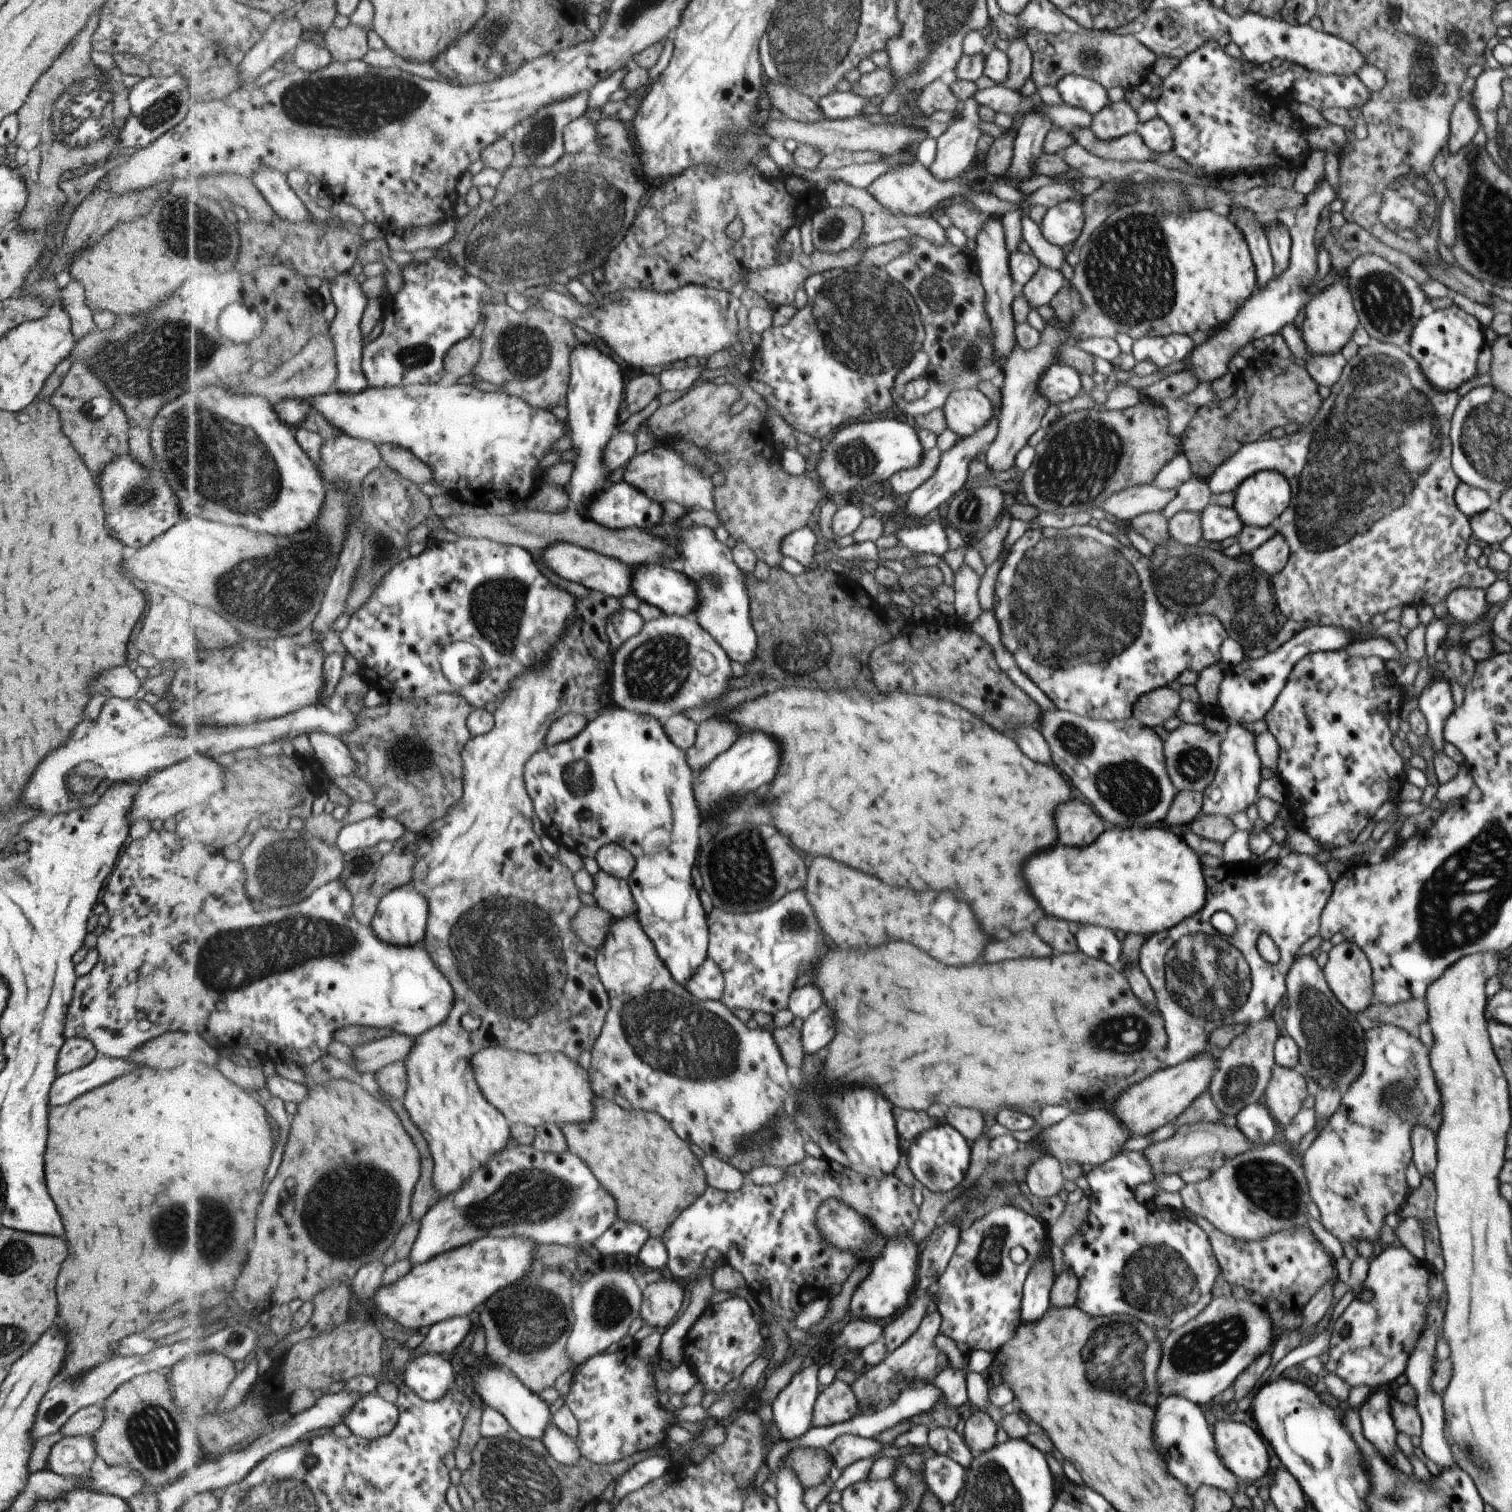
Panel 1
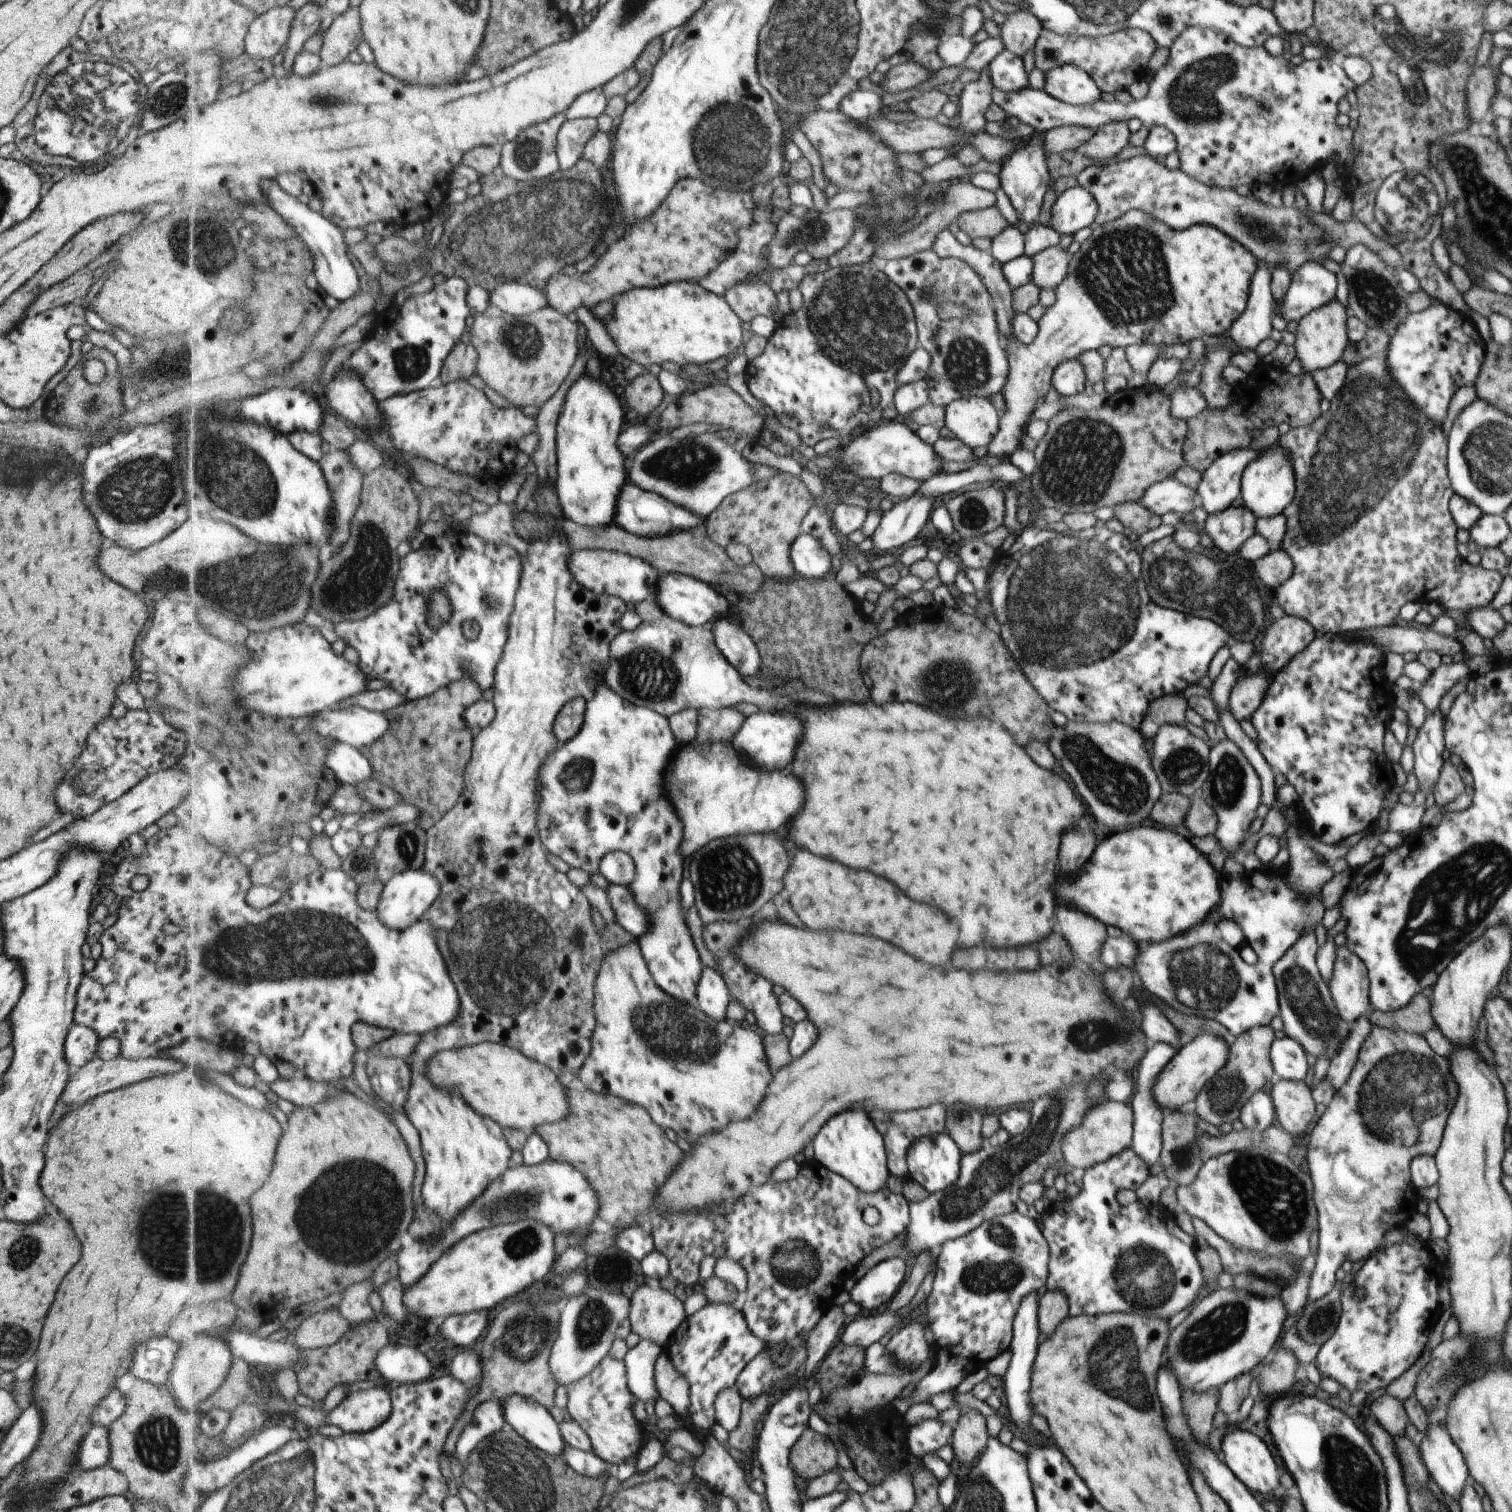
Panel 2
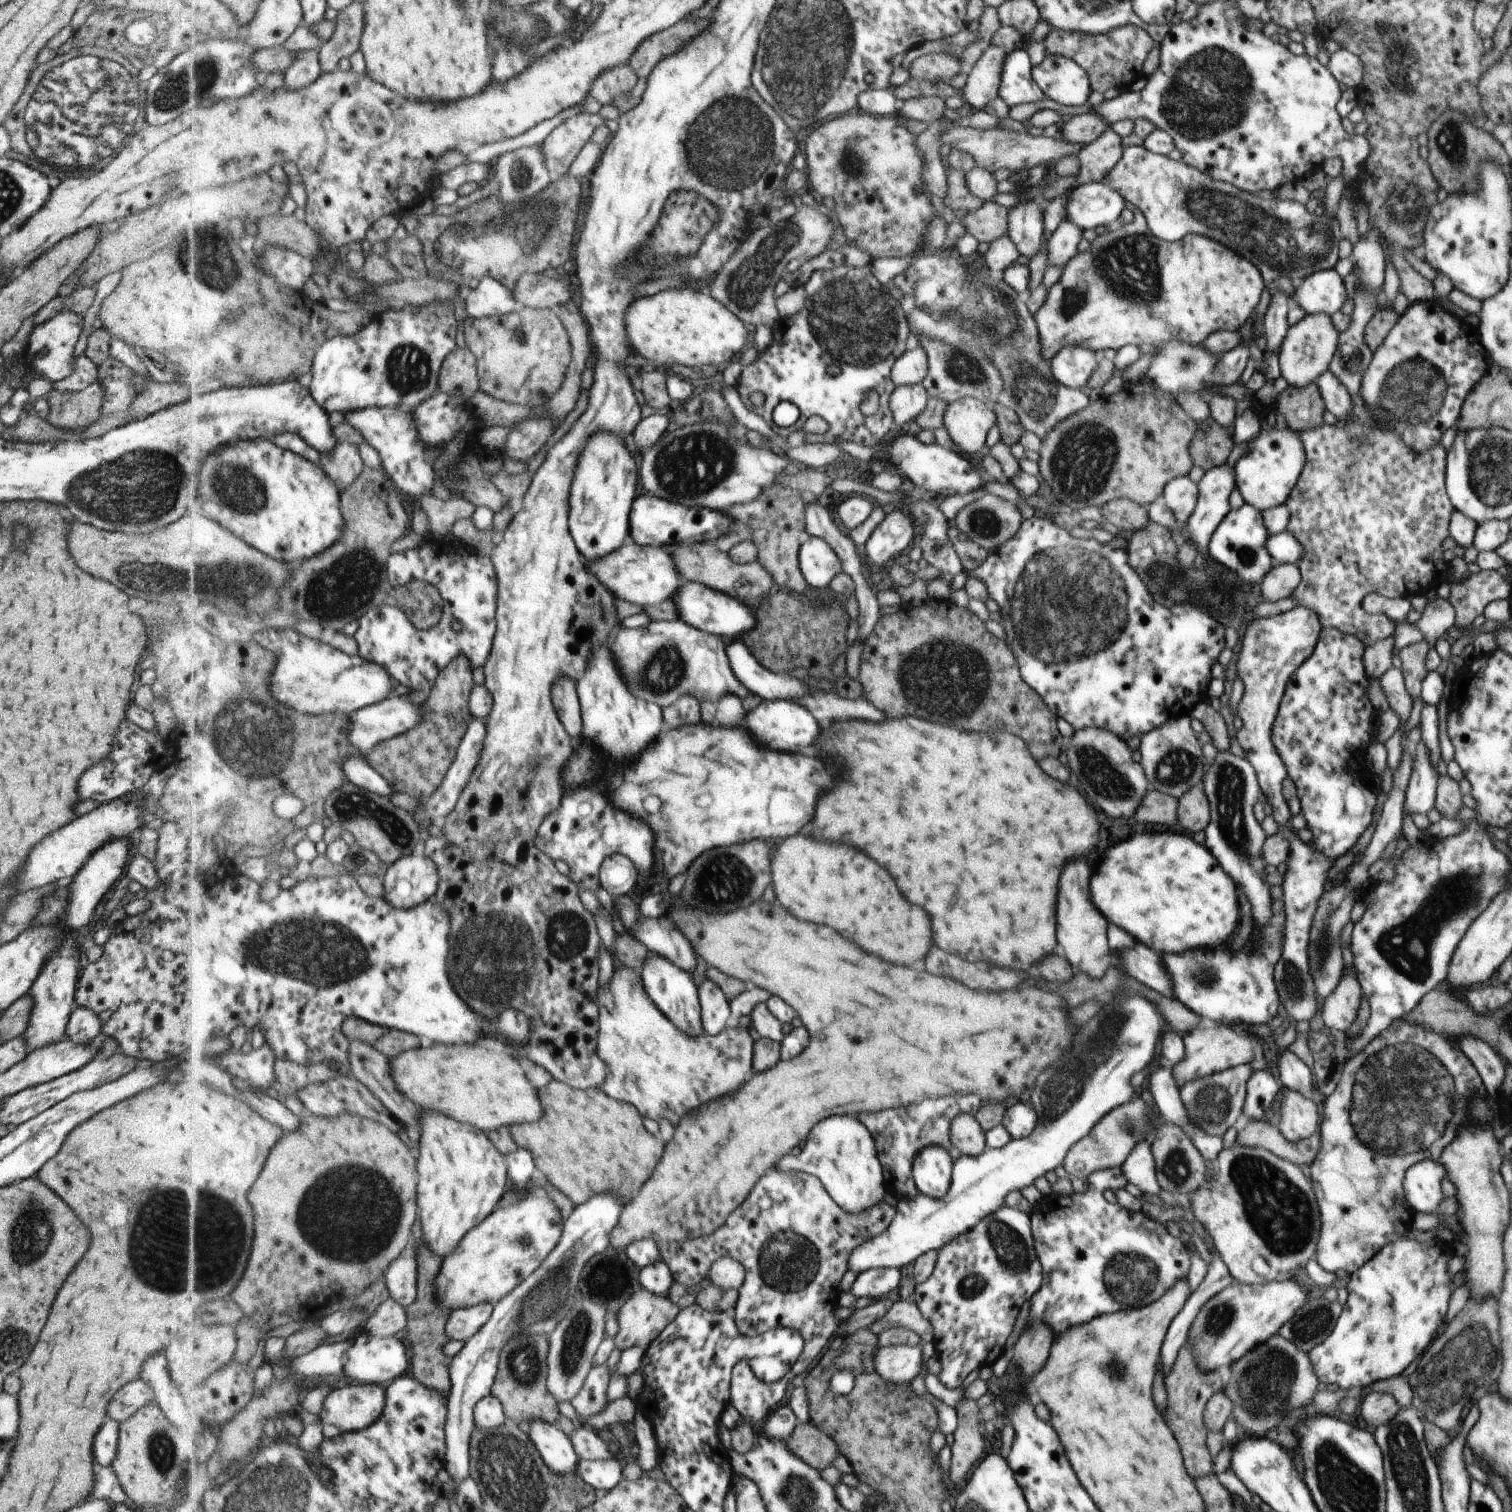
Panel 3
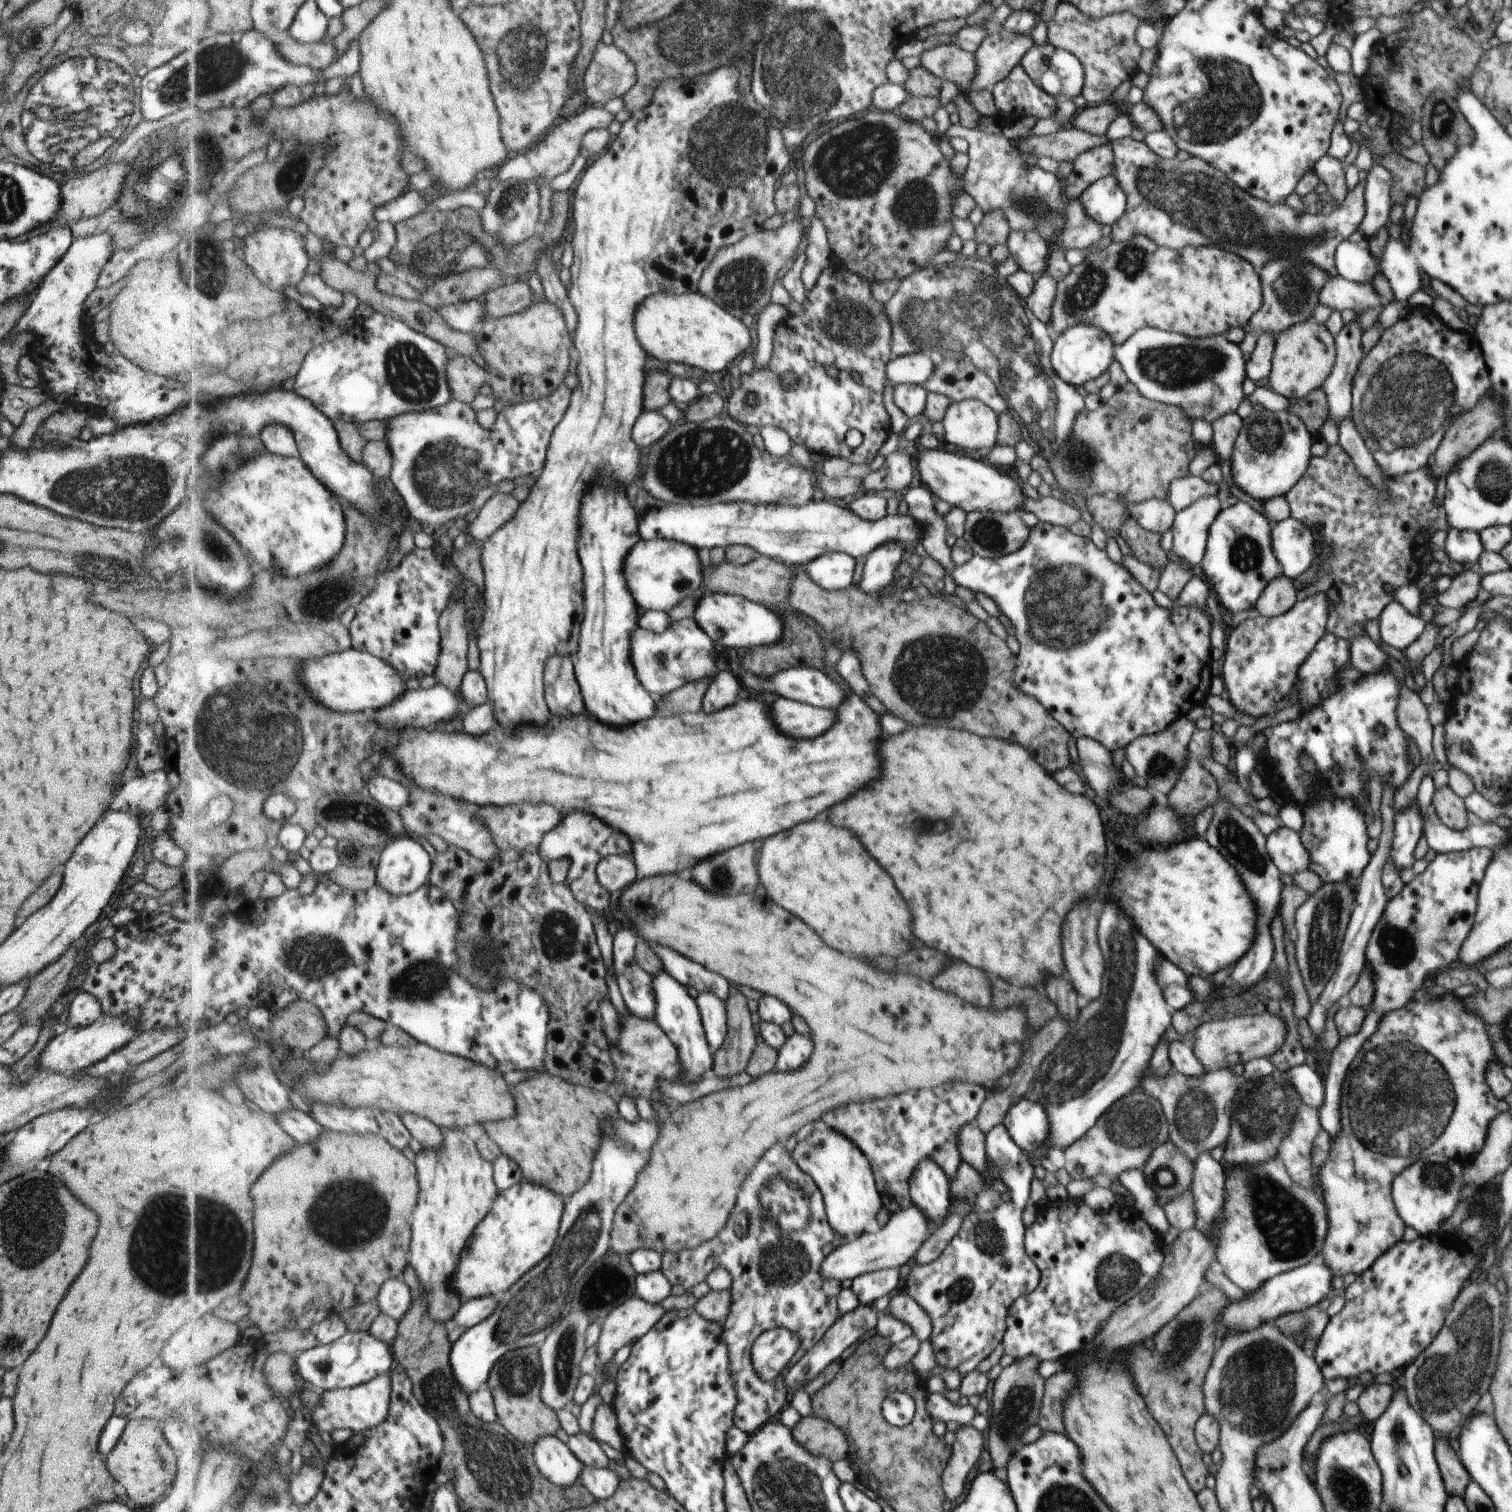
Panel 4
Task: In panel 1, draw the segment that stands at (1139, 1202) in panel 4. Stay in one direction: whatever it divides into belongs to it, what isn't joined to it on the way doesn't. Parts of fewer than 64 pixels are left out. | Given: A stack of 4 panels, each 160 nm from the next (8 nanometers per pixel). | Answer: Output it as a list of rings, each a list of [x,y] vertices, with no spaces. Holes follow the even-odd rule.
[[[1290,853],[1275,861],[1256,864],[1254,861],[1245,863],[1228,863],[1206,868],[1208,880],[1208,904],[1196,916],[1184,920],[1176,928],[1169,928],[1148,936],[1141,946],[1138,964],[1149,980],[1152,990],[1156,992],[1156,1004],[1165,1020],[1169,1042],[1165,1056],[1162,1058],[1164,1066],[1170,1067],[1180,1062],[1194,1059],[1203,1055],[1210,1047],[1212,1032],[1218,1031],[1222,1025],[1243,1024],[1249,1026],[1262,1019],[1272,1016],[1276,1004],[1286,994],[1284,978],[1295,964],[1298,948],[1313,936],[1320,934],[1323,908],[1331,898],[1334,886],[1328,876],[1328,871],[1322,868],[1314,856],[1306,853]],[[1226,911],[1233,916],[1237,931],[1232,936],[1219,933],[1210,919],[1214,913]],[[1260,934],[1268,934],[1278,947],[1280,960],[1276,964],[1266,962],[1256,949],[1256,941]],[[1164,992],[1171,992],[1166,996],[1168,1002],[1164,1004]]]

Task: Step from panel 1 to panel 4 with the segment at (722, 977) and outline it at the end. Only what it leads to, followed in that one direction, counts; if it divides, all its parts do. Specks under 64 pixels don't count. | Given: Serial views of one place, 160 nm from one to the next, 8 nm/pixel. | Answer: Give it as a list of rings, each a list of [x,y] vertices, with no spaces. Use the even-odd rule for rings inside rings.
[[[704,992],[697,998],[703,1012],[703,1022],[712,1048],[717,1053],[722,1050],[730,1036],[729,1014],[726,1001],[714,992]]]

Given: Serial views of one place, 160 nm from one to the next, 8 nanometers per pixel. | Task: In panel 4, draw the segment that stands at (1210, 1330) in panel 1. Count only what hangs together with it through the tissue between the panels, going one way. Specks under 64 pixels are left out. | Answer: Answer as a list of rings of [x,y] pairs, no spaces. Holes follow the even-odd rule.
[[[1321,1260],[1313,1261],[1283,1275],[1278,1275],[1269,1279],[1259,1291],[1246,1293],[1242,1300],[1231,1302],[1220,1314],[1220,1324],[1226,1328],[1226,1332],[1250,1332],[1258,1328],[1264,1322],[1274,1323],[1278,1316],[1288,1314],[1288,1312],[1299,1312],[1318,1305],[1332,1288],[1332,1280],[1335,1273],[1328,1264]]]

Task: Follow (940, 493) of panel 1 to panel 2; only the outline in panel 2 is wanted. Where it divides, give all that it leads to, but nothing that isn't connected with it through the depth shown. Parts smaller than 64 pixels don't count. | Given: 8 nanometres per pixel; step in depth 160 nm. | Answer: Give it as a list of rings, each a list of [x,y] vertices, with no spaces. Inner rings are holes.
[[[915,495],[888,503],[882,509],[881,521],[871,536],[874,548],[888,550],[904,549],[917,542],[918,533],[924,528],[931,514],[934,495]]]

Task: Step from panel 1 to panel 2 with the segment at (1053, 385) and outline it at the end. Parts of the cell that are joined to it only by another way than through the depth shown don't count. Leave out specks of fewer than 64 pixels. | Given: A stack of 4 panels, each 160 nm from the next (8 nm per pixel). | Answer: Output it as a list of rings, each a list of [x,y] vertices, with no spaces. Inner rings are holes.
[[[1077,359],[1064,360],[1055,369],[1051,384],[1062,396],[1074,396],[1089,390],[1084,368]]]

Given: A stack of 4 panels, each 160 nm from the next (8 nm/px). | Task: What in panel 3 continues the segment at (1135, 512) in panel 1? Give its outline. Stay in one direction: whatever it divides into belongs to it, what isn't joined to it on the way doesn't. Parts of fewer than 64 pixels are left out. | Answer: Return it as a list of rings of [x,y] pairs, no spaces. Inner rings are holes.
[[[1189,476],[1178,477],[1167,484],[1160,499],[1175,517],[1175,526],[1170,531],[1173,539],[1179,541],[1182,527],[1192,512],[1195,512],[1199,500],[1199,484],[1192,482]]]

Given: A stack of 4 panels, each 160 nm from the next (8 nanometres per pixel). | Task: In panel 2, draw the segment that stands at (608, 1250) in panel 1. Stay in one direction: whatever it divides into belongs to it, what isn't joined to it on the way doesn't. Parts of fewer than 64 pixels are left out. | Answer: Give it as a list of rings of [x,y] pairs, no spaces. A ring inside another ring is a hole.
[[[636,1225],[621,1229],[617,1234],[616,1246],[641,1261],[657,1249],[653,1231],[646,1225]]]

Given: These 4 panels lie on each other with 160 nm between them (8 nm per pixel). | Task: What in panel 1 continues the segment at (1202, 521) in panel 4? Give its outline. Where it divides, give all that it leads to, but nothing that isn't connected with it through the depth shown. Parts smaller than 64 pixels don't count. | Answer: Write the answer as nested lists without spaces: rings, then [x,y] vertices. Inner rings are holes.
[[[1373,339],[1368,346],[1360,348],[1344,365],[1340,378],[1331,386],[1330,395],[1323,400],[1312,422],[1309,422],[1305,427],[1301,427],[1295,433],[1286,433],[1281,438],[1258,439],[1254,443],[1244,445],[1236,454],[1227,458],[1214,471],[1214,474],[1206,480],[1212,493],[1232,492],[1246,478],[1264,470],[1279,472],[1290,481],[1291,488],[1294,490],[1294,498],[1287,510],[1271,524],[1275,532],[1282,534],[1286,539],[1291,550],[1288,564],[1279,574],[1270,578],[1274,594],[1276,594],[1278,608],[1286,618],[1296,620],[1301,624],[1308,620],[1308,622],[1314,622],[1315,625],[1334,625],[1335,627],[1354,630],[1365,624],[1370,624],[1370,619],[1375,614],[1384,614],[1389,608],[1396,608],[1396,606],[1434,606],[1438,602],[1445,601],[1447,594],[1455,588],[1472,587],[1486,591],[1493,582],[1501,577],[1490,567],[1478,568],[1474,559],[1468,558],[1468,554],[1466,554],[1468,540],[1472,538],[1473,528],[1470,518],[1457,507],[1455,501],[1455,491],[1458,490],[1461,480],[1459,476],[1456,476],[1452,464],[1455,446],[1451,439],[1456,407],[1459,406],[1460,399],[1463,398],[1464,396],[1460,396],[1460,392],[1456,390],[1441,391],[1433,387],[1419,364],[1408,354],[1406,348]],[[1380,496],[1382,496],[1384,508],[1382,510],[1368,510],[1368,508],[1380,504]]]

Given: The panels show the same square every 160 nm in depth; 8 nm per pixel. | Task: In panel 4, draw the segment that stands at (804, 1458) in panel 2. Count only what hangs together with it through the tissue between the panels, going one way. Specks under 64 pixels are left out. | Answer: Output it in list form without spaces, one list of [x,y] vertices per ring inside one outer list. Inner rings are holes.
[[[815,1415],[804,1417],[794,1433],[796,1440],[814,1456],[824,1456],[834,1463],[850,1457],[851,1441],[848,1434],[830,1420]]]

